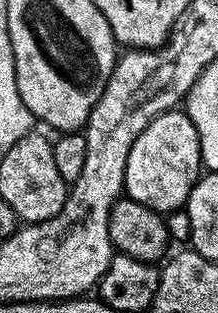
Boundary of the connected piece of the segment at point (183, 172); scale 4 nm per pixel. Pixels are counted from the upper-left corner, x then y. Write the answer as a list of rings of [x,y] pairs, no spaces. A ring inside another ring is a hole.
[[[184,110],[165,111],[153,119],[131,145],[124,194],[153,211],[170,213],[176,207],[184,208],[188,204],[191,189],[202,171],[199,133],[195,133],[195,125]]]

